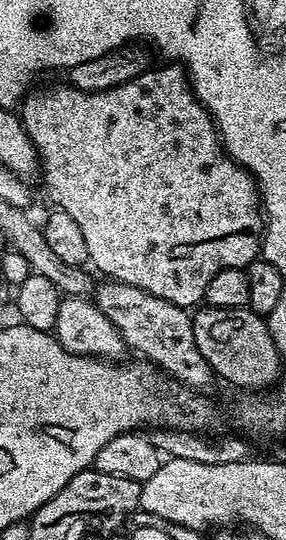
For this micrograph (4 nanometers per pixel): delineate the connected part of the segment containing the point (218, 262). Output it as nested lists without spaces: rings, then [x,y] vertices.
[[[169,62],[164,65],[166,68],[157,68],[157,66],[150,67],[149,71],[136,76],[134,80],[123,82],[114,88],[108,88],[102,92],[84,92],[78,88],[70,86],[68,83],[62,82],[58,88],[45,88],[42,92],[33,92],[21,104],[19,115],[21,118],[21,125],[27,130],[27,134],[31,138],[31,142],[37,151],[37,159],[39,161],[40,175],[45,175],[45,192],[49,195],[49,200],[60,211],[71,214],[71,218],[75,218],[75,222],[79,222],[79,227],[83,230],[83,238],[87,242],[87,254],[89,255],[89,264],[92,267],[97,267],[102,272],[102,277],[109,280],[118,280],[127,286],[135,286],[139,290],[143,290],[147,294],[155,294],[155,298],[163,298],[167,302],[175,302],[175,306],[189,310],[194,306],[200,305],[205,298],[205,291],[207,290],[207,282],[211,282],[211,278],[215,278],[215,274],[219,274],[219,270],[227,270],[228,268],[243,268],[249,267],[252,260],[258,259],[261,256],[261,241],[265,231],[265,221],[263,219],[263,205],[261,202],[261,193],[257,191],[257,182],[247,169],[236,164],[235,161],[229,157],[229,153],[225,151],[225,146],[221,142],[221,137],[217,135],[217,125],[213,122],[213,117],[210,116],[209,111],[201,105],[197,100],[196,94],[193,92],[193,86],[189,83],[188,75],[184,67],[178,66],[176,63]]]

